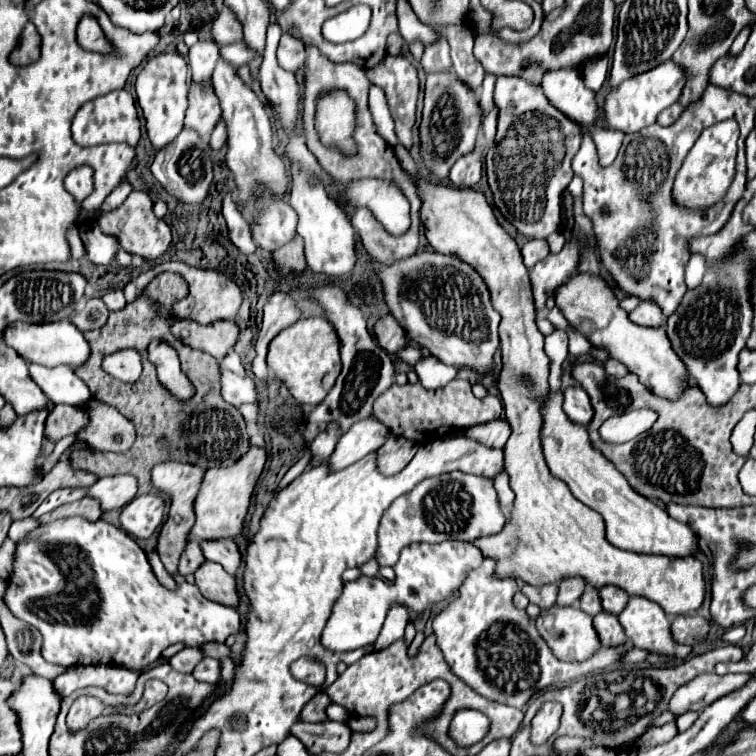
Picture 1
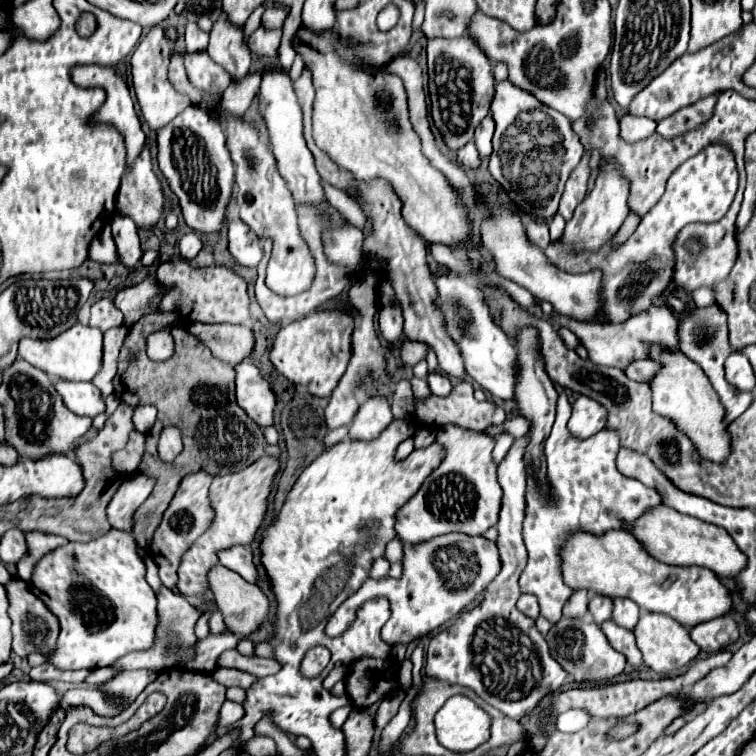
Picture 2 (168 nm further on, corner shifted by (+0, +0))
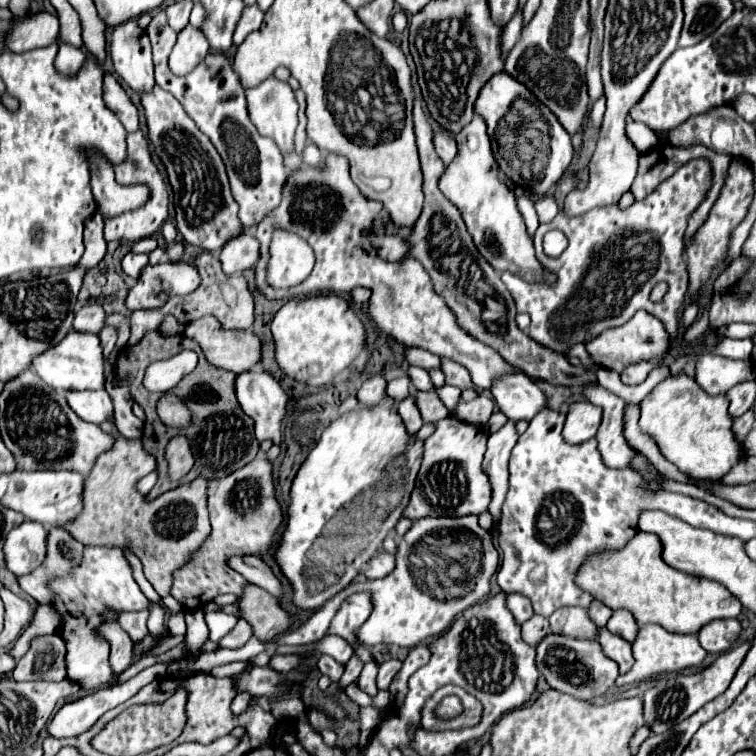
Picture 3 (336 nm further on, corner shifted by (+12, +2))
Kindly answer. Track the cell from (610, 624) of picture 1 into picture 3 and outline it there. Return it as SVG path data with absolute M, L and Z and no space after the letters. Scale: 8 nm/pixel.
M600 628L600 646L602 652L612 658L614 662L618 662L620 666L620 674L626 674L632 666L634 666L634 656L632 656L632 644L626 640L620 640L620 636L612 636L612 632L608 632L608 628Z

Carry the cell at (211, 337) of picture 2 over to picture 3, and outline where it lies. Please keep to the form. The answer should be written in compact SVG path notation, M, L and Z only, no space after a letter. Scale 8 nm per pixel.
M204 316L200 320L194 320L192 324L186 326L184 334L190 340L200 344L206 360L212 366L218 366L218 368L242 374L242 372L254 368L262 360L262 342L260 342L260 338L252 330L248 330L248 332L246 330L226 330L226 328L220 326L220 322L214 316Z

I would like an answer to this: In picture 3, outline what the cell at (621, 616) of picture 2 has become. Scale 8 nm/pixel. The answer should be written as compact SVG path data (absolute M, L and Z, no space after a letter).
M616 610L616 612L612 614L612 618L608 620L606 628L608 628L612 634L624 638L626 642L634 642L634 640L636 640L636 634L638 634L638 630L640 630L638 624L636 624L636 620L634 620L626 610Z

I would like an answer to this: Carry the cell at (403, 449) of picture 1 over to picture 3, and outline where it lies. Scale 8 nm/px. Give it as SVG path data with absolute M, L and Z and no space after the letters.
M408 396L404 400L400 400L398 404L398 414L402 416L406 428L410 434L416 434L420 428L422 428L422 416L420 416L420 410L416 406L416 398L414 396Z

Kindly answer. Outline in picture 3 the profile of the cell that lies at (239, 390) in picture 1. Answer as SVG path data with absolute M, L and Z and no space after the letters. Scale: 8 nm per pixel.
M260 366L252 368L252 370L248 370L236 378L236 398L242 406L242 410L254 420L258 442L272 440L274 444L280 444L280 440L282 440L280 422L286 416L286 406L290 400L290 396L284 392L280 382L270 372L266 372L264 368L260 368Z

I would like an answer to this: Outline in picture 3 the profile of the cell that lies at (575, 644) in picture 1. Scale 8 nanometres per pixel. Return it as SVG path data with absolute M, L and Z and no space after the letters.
M548 634L536 648L536 666L540 674L546 678L548 686L568 694L578 700L592 700L604 696L610 686L614 686L618 678L616 662L606 658L598 642L590 640L570 640L566 636Z

